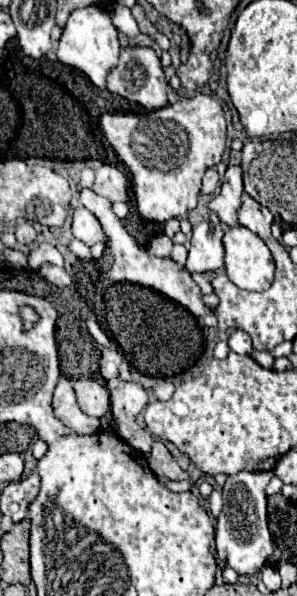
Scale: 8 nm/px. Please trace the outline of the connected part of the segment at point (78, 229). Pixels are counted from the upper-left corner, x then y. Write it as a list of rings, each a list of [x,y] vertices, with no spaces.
[[[84,206],[74,208],[72,234],[74,234],[74,238],[82,240],[86,246],[94,246],[96,242],[104,242],[106,240],[98,218],[90,210],[86,210]]]

